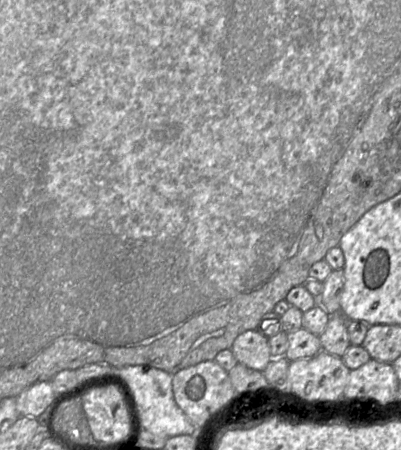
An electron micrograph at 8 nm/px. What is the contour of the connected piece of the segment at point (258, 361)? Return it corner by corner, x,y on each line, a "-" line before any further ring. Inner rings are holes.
257,330
241,333
233,342
231,351
239,364
261,372
273,359
269,338

